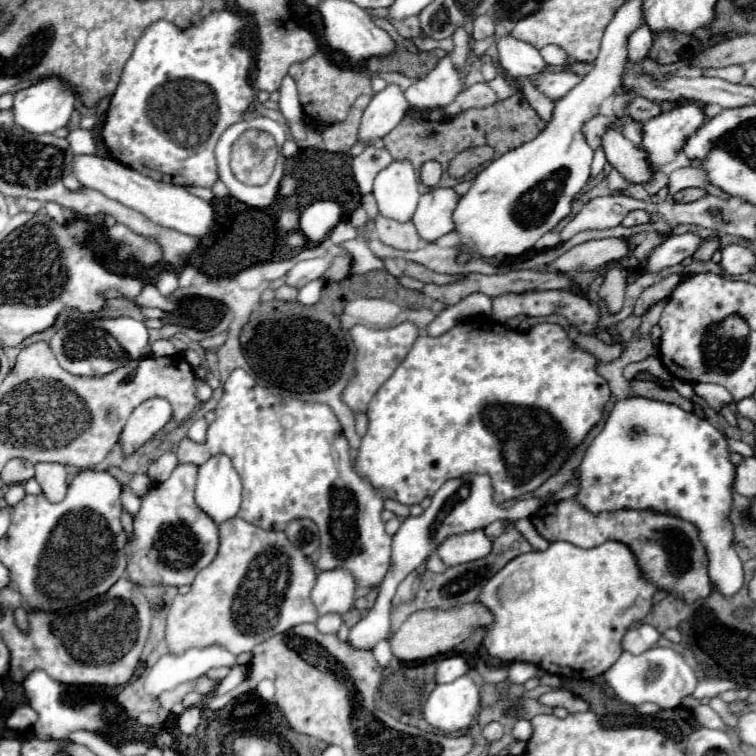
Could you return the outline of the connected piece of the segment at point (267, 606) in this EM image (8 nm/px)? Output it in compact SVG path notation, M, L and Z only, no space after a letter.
M231 518L219 526L219 534L221 546L217 558L197 574L195 582L191 584L191 592L175 596L173 606L169 608L165 642L171 654L181 654L189 648L207 648L219 644L237 656L243 652L251 652L257 644L269 640L275 634L287 632L297 624L315 622L319 618L309 598L317 578L315 564L309 560L309 556L305 556L297 546L289 542L285 532L269 532L241 518Z

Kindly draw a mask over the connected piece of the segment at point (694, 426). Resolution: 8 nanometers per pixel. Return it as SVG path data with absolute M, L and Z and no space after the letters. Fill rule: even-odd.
M627 396L613 404L603 430L587 446L583 460L573 470L573 480L579 484L575 500L591 514L613 510L649 510L689 520L699 530L699 538L707 550L711 582L723 596L733 596L743 586L743 566L733 548L733 524L729 520L735 482L735 464L729 456L731 450L727 446L727 436L709 420L695 416L693 412L685 412L675 404L643 396Z

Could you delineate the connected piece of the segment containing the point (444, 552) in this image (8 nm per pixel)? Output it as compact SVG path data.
M473 530L445 538L445 542L441 542L441 546L437 548L437 556L443 560L445 566L455 566L477 558L485 558L489 550L491 550L491 538L487 538L483 530Z

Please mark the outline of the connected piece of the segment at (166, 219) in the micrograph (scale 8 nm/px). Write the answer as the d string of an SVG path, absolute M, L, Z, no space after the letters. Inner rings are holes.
M77 156L75 162L73 162L73 172L83 186L103 192L105 196L145 214L149 220L153 220L153 222L157 222L165 228L173 228L177 232L203 238L205 234L209 234L209 230L215 224L215 214L213 214L213 208L209 206L209 202L189 194L183 186L157 182L157 180L147 178L141 172L131 170L131 168L111 160L111 158Z

